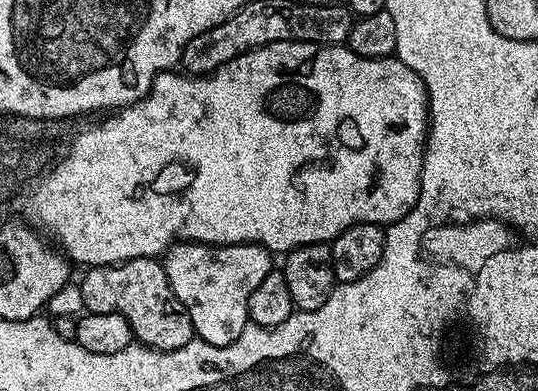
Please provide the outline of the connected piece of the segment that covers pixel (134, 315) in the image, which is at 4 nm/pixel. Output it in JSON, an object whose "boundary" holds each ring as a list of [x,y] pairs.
{"boundary":[[[142,257],[132,261],[123,261],[120,265],[96,265],[88,268],[79,285],[79,297],[83,300],[83,309],[89,313],[116,313],[129,323],[132,338],[149,349],[160,349],[162,353],[173,351],[177,347],[185,347],[195,337],[195,328],[189,319],[189,311],[185,311],[185,303],[173,295],[173,287],[169,287],[169,279],[163,270],[162,260],[153,257]]]}

